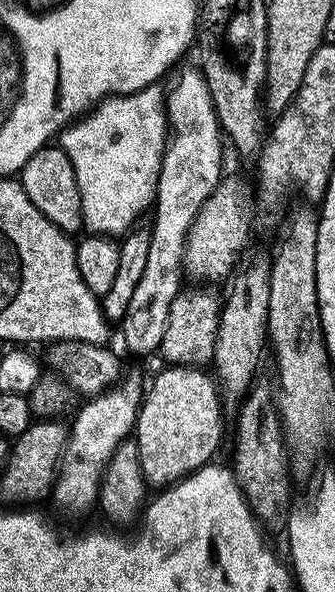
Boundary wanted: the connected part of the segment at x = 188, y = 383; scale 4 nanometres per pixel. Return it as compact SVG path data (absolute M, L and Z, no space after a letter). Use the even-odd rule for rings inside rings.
M167 366L164 370L149 384L134 434L146 484L158 491L209 466L224 435L222 395L215 376L197 367Z

